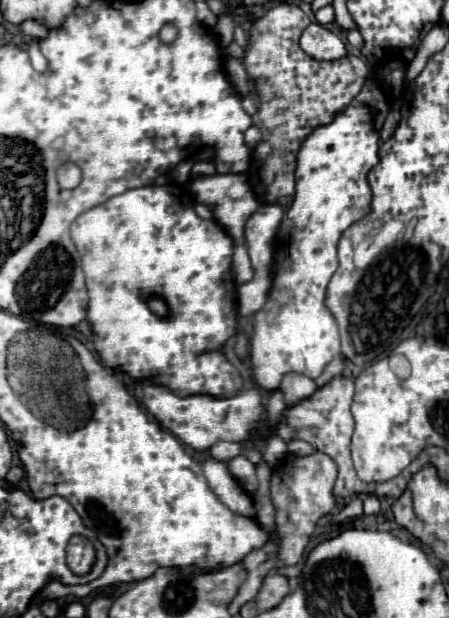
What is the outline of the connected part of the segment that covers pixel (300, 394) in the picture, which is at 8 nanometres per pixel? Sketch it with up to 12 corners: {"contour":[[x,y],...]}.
{"contour":[[304,374],[280,382],[288,407],[312,396],[316,384]]}

